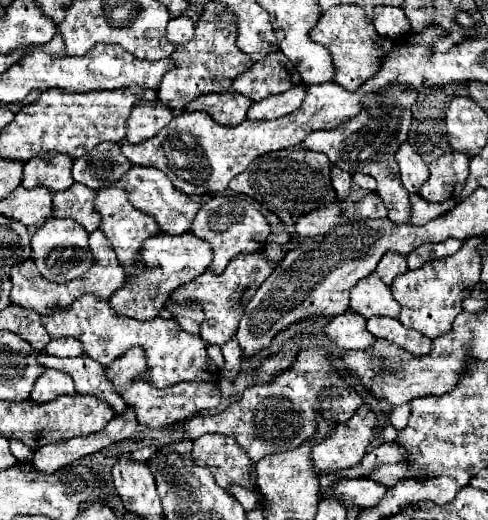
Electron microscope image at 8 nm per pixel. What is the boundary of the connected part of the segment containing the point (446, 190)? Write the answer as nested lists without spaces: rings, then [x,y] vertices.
[[[463,152],[443,154],[439,160],[429,164],[429,172],[431,176],[421,186],[419,196],[425,202],[445,202],[459,196],[469,174],[469,158]]]

